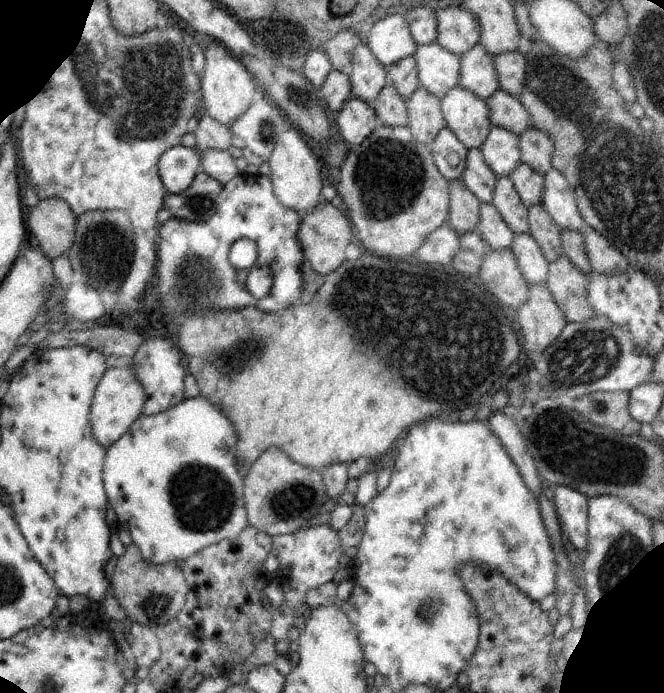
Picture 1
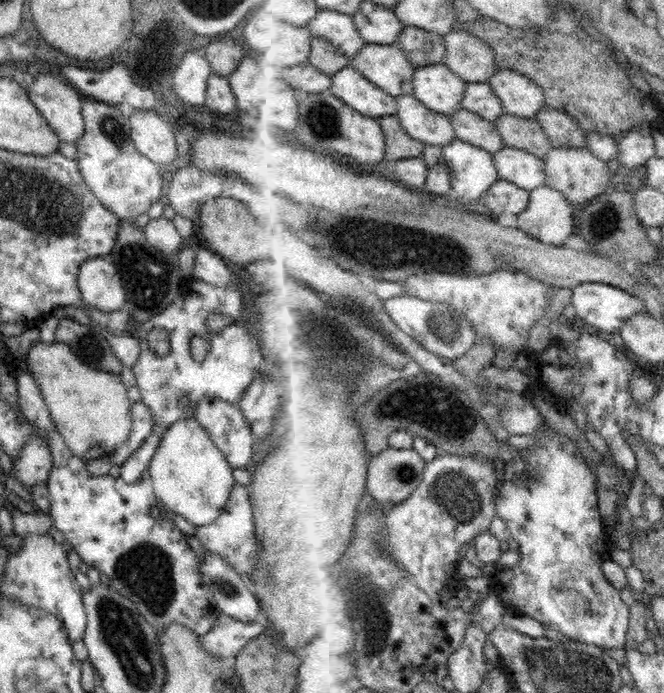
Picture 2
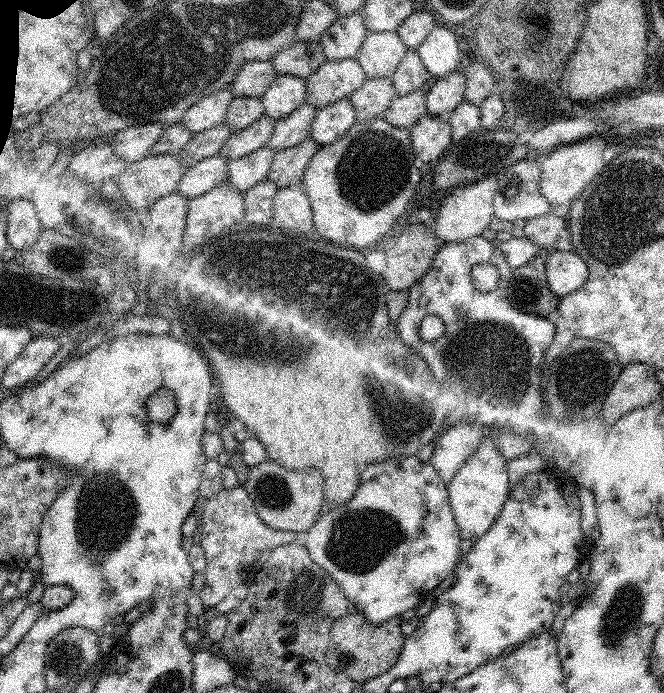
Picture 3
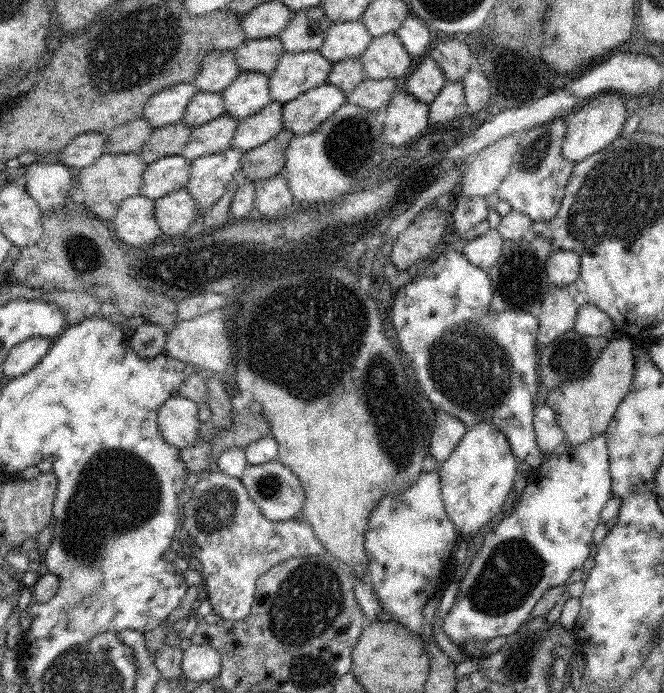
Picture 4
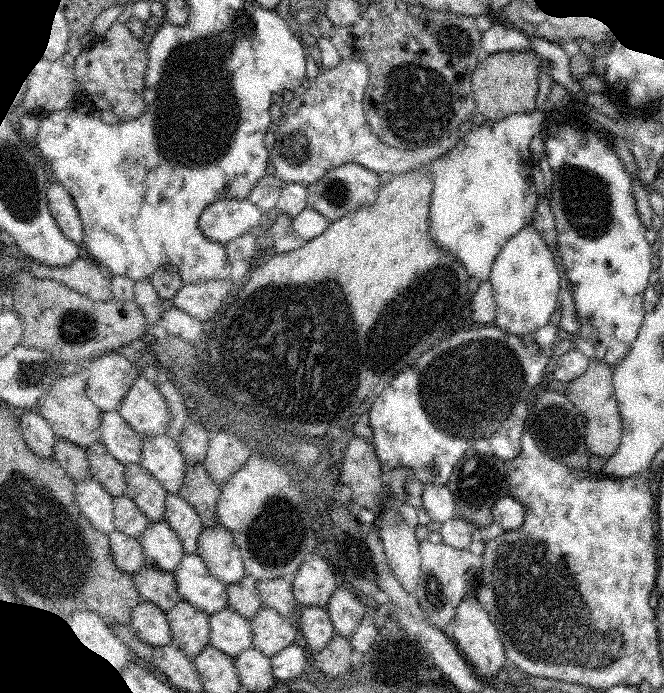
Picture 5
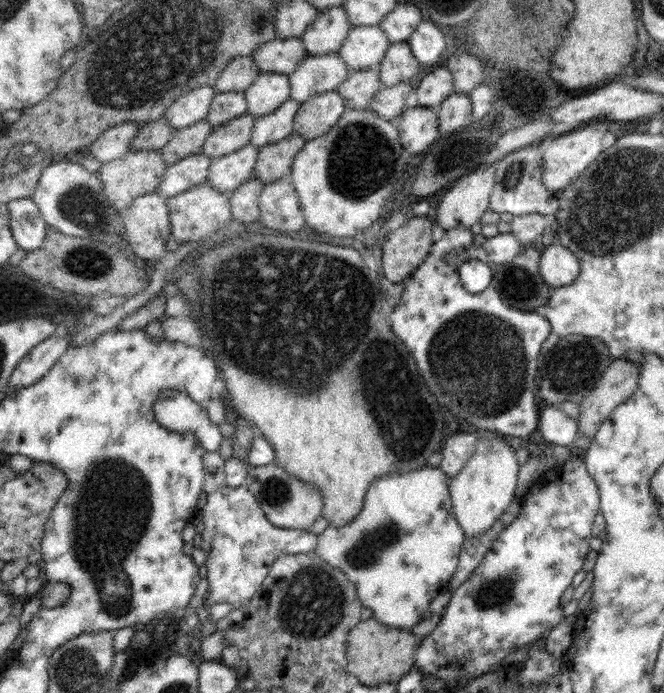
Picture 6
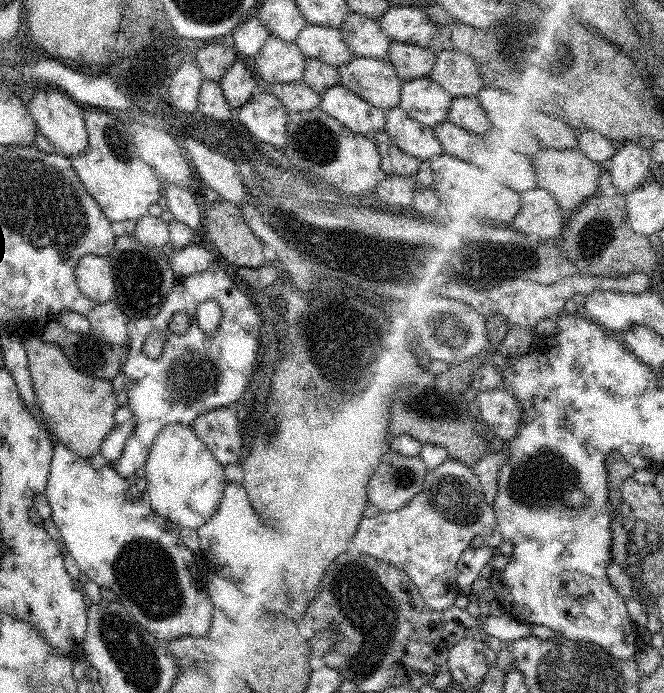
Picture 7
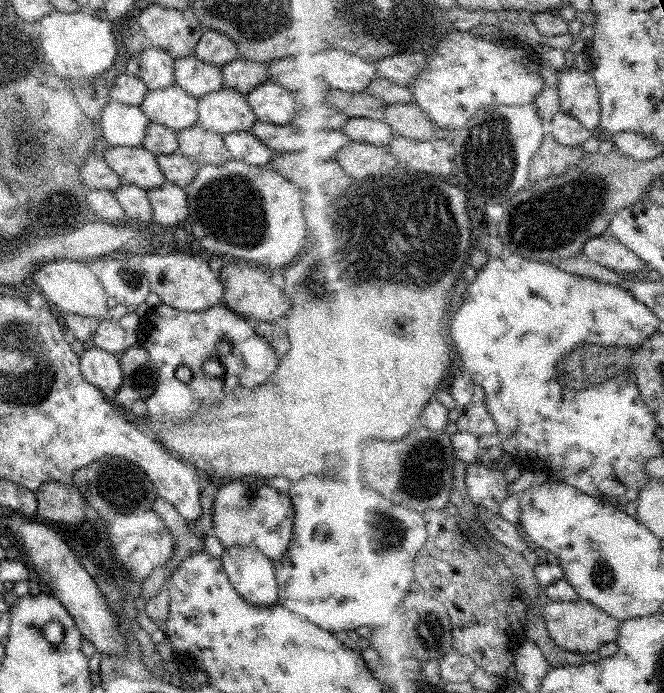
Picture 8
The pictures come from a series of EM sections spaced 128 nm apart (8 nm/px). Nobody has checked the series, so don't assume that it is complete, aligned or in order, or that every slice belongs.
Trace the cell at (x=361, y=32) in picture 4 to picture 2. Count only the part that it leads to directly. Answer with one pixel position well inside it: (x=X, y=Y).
(x=339, y=30)

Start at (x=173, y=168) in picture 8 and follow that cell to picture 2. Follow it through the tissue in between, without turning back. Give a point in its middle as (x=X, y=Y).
(x=303, y=78)

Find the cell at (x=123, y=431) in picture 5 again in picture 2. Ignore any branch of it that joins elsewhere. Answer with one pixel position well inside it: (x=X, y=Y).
(x=512, y=165)

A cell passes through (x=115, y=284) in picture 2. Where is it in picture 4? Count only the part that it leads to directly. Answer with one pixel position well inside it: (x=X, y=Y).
(x=563, y=266)

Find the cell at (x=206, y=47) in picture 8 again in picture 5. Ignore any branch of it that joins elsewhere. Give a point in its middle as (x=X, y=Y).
(x=149, y=622)

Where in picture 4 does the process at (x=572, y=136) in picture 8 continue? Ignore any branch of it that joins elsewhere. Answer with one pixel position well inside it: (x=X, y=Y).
(x=20, y=218)

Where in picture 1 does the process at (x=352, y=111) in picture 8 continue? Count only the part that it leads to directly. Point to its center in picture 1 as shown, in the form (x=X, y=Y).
(x=544, y=232)

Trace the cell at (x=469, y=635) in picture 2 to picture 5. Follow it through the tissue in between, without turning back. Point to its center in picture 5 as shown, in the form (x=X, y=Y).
(x=343, y=10)

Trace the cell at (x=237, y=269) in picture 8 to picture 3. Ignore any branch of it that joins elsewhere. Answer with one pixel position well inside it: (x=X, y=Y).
(x=412, y=257)

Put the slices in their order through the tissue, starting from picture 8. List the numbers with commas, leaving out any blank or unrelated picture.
8, 1, 3, 6, 5, 4, 7, 2

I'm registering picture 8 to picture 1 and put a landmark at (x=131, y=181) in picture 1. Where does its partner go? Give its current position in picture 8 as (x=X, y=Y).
(x=80, y=413)

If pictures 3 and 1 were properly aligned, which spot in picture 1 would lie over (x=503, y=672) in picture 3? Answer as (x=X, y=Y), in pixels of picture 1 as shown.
(x=10, y=539)

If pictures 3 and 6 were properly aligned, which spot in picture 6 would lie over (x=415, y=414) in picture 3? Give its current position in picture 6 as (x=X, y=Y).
(x=422, y=419)

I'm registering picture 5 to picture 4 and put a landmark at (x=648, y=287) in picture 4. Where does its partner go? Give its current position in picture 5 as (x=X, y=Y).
(x=597, y=530)

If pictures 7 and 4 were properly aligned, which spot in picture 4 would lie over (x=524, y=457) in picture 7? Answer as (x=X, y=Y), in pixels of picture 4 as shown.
(x=142, y=463)

